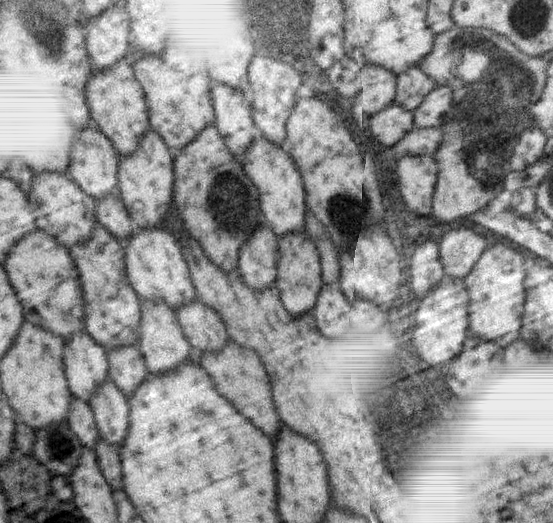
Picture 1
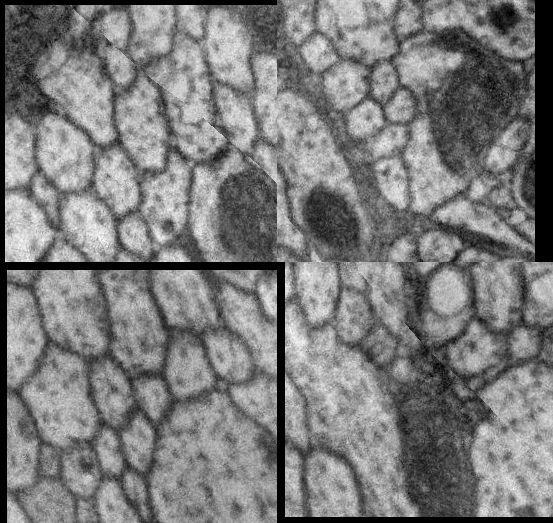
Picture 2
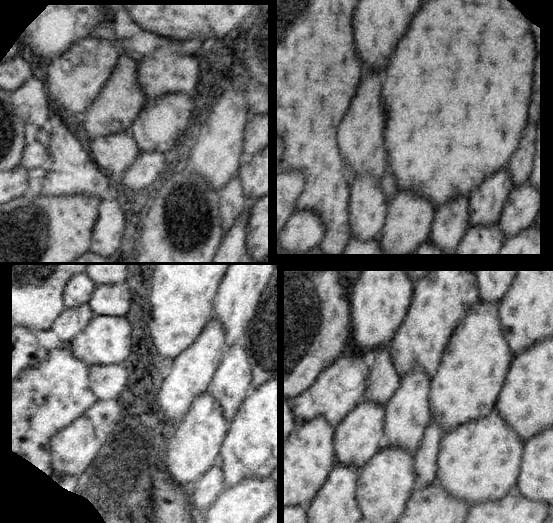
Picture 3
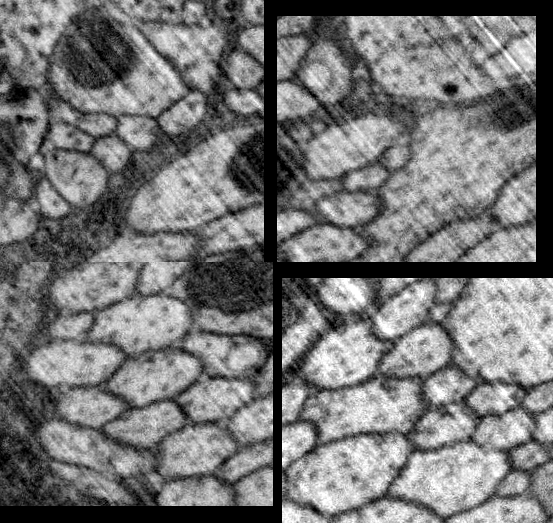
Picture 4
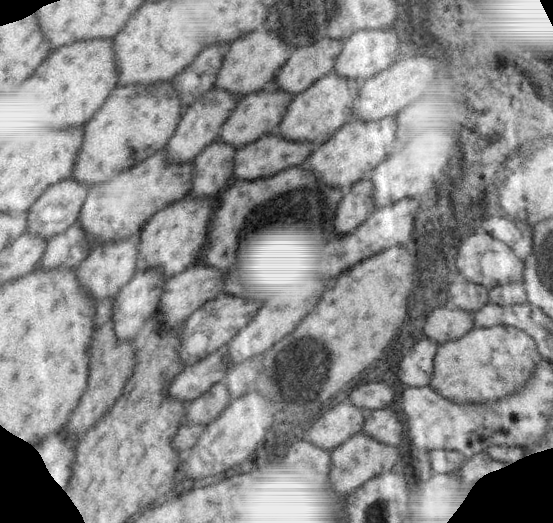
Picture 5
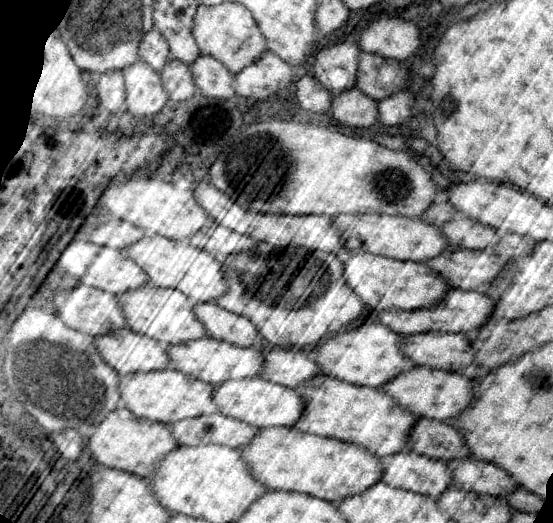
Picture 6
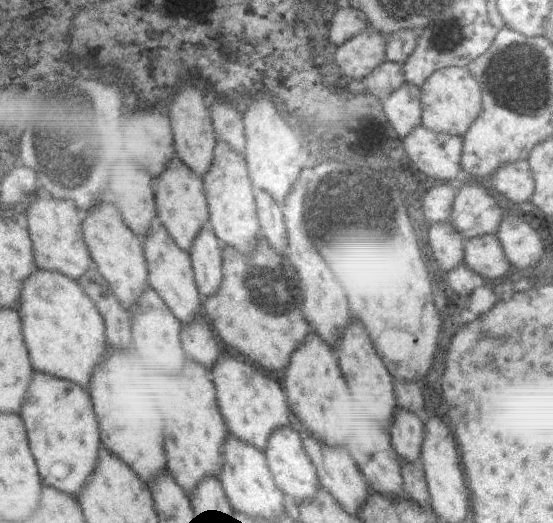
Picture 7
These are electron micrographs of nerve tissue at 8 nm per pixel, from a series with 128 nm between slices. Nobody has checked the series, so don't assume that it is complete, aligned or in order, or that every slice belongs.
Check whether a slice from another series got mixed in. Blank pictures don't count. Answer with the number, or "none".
none

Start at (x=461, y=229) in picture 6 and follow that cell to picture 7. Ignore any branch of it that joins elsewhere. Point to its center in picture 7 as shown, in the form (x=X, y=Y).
(x=407, y=432)

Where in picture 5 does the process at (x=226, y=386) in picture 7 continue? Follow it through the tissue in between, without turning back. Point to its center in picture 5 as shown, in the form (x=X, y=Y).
(x=176, y=233)

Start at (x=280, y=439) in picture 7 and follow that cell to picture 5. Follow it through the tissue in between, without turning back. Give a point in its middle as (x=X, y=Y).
(x=136, y=305)

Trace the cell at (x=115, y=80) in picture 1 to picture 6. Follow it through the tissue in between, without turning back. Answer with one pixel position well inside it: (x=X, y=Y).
(x=167, y=315)

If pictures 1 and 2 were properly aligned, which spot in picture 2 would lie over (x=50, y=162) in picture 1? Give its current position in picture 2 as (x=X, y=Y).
(x=62, y=165)

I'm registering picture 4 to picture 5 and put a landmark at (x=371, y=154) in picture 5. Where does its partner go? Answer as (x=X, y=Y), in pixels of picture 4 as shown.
(x=143, y=304)

